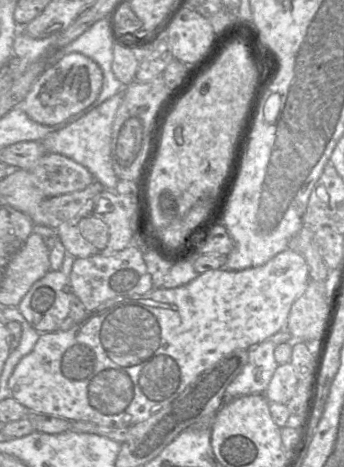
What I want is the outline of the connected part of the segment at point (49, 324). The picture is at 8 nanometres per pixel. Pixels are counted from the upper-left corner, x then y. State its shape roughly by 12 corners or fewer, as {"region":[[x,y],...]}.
{"region":[[48,271],[17,306],[39,333],[69,316],[69,275]]}

